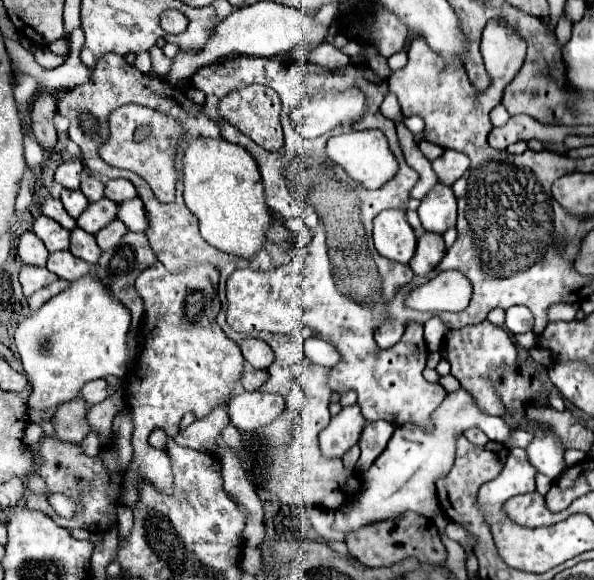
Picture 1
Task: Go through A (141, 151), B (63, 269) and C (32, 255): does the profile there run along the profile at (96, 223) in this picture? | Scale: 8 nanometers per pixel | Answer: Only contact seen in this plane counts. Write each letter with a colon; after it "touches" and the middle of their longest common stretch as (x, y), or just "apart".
A: apart
B: apart
C: apart

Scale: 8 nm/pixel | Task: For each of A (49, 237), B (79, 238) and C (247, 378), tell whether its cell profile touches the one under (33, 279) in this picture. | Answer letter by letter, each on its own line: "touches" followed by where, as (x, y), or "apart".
A: apart
B: apart
C: apart

